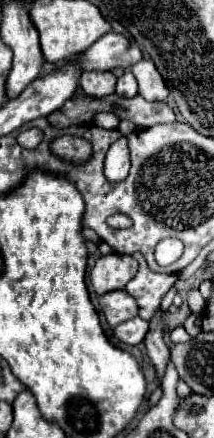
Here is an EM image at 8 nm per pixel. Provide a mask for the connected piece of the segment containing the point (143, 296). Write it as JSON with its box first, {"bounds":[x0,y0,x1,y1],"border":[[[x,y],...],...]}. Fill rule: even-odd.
{"bounds":[125,254,177,322],"border":[[[133,254],[133,258],[139,260],[139,270],[137,270],[137,276],[129,282],[129,286],[125,286],[125,290],[133,294],[133,298],[137,300],[138,316],[149,322],[160,307],[165,292],[175,284],[177,276],[151,272],[145,266],[145,260],[141,258],[141,254]],[[145,310],[149,310],[149,314],[145,314]]]}

